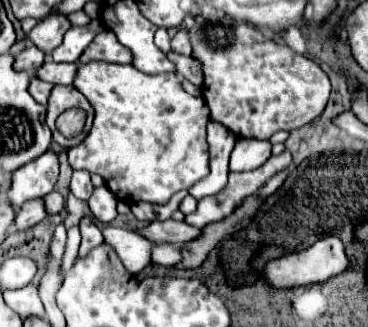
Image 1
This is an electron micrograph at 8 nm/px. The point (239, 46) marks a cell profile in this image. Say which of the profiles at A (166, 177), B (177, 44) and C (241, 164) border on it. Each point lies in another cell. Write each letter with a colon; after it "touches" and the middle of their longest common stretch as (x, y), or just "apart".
A: touches (207, 105)
B: touches (189, 41)
C: touches (253, 138)

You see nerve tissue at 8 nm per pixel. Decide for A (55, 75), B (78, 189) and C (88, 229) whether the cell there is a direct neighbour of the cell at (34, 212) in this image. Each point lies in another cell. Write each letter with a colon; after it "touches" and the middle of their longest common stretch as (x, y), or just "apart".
A: apart
B: apart
C: apart

